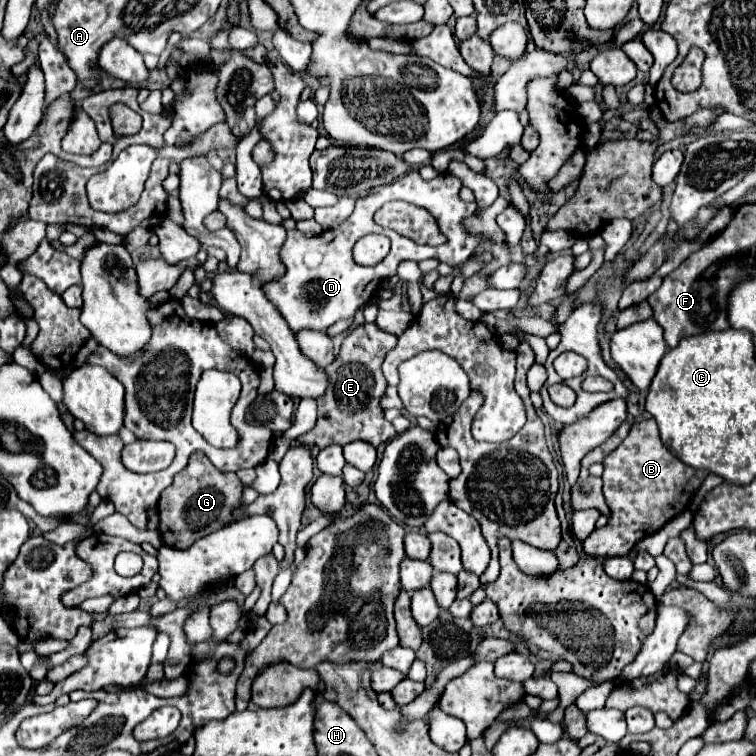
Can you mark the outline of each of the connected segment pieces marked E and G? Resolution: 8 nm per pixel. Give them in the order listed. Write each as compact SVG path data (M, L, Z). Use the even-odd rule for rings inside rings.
M364 323L358 325L342 343L340 355L326 367L326 373L330 377L330 385L324 397L318 401L318 423L304 433L298 441L304 445L318 445L320 449L336 443L346 445L356 439L364 439L372 445L380 445L390 441L396 435L396 429L392 423L384 419L384 413L380 409L380 397L386 391L386 379L382 375L382 361L386 353L396 345L396 335L386 333L376 327L376 323Z
M194 453L190 463L174 477L172 485L164 489L158 501L158 533L164 545L188 549L196 539L234 523L234 511L242 507L242 489L244 485L236 473L222 473L208 461L204 453Z

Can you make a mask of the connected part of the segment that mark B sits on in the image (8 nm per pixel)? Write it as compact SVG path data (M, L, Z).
M654 419L634 423L628 437L604 459L604 465L602 491L610 509L610 519L604 527L594 529L582 543L584 553L596 559L628 555L640 539L656 533L672 517L686 511L708 475L700 473L700 469L684 465L666 449L660 441L660 431Z

